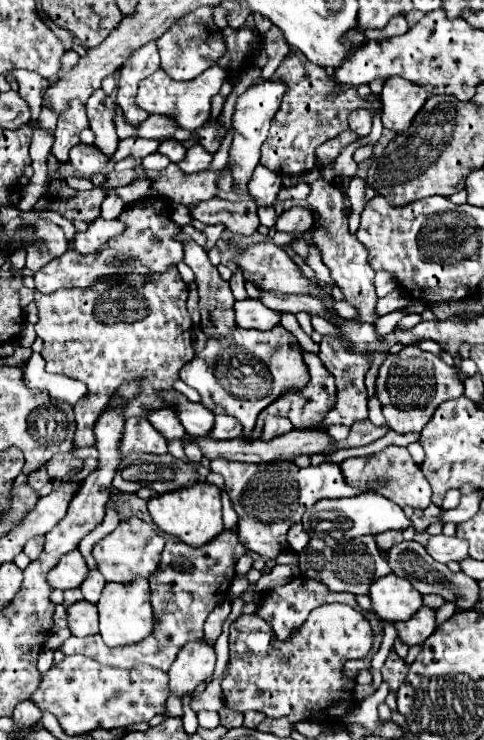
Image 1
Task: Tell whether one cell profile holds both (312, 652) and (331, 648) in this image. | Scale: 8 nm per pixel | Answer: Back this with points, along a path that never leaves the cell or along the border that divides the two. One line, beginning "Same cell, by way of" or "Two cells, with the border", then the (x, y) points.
Same cell, by way of (321, 654)

